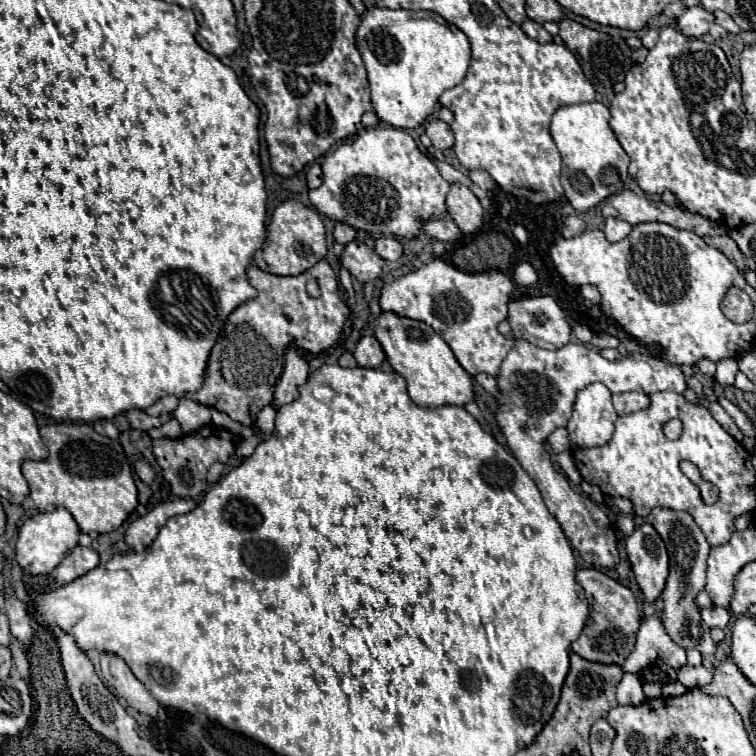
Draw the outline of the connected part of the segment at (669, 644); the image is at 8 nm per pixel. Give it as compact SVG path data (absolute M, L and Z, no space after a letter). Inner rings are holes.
M658 617L644 619L636 635L636 647L624 663L624 671L640 673L650 665L662 663L680 669L687 663L686 651L668 637Z

